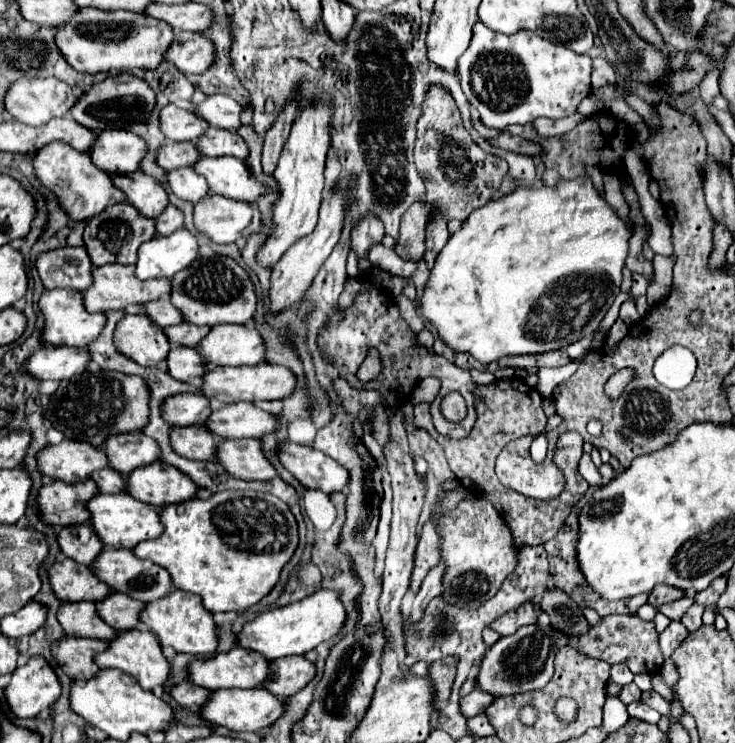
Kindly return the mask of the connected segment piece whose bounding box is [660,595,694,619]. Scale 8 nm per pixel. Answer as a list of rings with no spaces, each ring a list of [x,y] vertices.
[[[684,595],[682,599],[678,599],[678,601],[674,601],[674,603],[666,603],[666,605],[662,605],[660,613],[664,613],[664,615],[670,617],[670,619],[680,619],[692,603],[694,603],[694,599],[692,599],[690,595]]]

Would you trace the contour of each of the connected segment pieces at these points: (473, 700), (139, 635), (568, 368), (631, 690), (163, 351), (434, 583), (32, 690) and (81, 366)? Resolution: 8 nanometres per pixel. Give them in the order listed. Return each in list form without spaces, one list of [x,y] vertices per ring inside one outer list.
[[[474,689],[472,693],[460,699],[460,707],[466,717],[474,717],[478,711],[484,711],[492,701],[494,697],[490,697],[488,693],[482,693],[482,689]]]
[[[130,629],[130,631],[118,633],[118,637],[114,641],[110,641],[108,649],[104,653],[98,653],[94,657],[94,661],[100,669],[120,669],[120,671],[132,675],[146,691],[152,691],[154,687],[164,685],[166,681],[172,679],[170,663],[162,655],[162,647],[158,645],[158,637],[154,637],[154,633],[150,633],[148,629],[144,629],[144,631]]]
[[[586,355],[574,359],[572,363],[568,363],[568,365],[564,365],[564,367],[556,367],[556,369],[540,369],[540,371],[538,371],[540,381],[538,381],[538,387],[536,387],[536,389],[538,389],[544,397],[550,397],[552,391],[554,391],[554,387],[560,385],[562,381],[566,381],[570,375],[574,375],[574,371],[576,371],[584,361],[586,361]]]
[[[628,683],[628,685],[624,685],[622,691],[620,691],[620,699],[622,699],[626,705],[630,705],[630,703],[636,701],[636,699],[640,699],[640,695],[642,695],[642,691],[638,689],[636,683]]]
[[[146,313],[126,315],[114,331],[114,343],[120,353],[144,367],[156,367],[158,363],[164,363],[172,349],[162,329],[150,321]]]
[[[440,561],[436,565],[436,569],[432,569],[432,573],[426,575],[426,579],[424,579],[416,599],[414,599],[414,607],[412,607],[412,619],[414,621],[420,619],[424,607],[430,603],[430,599],[442,593],[442,573],[444,573],[444,569],[446,569],[446,565],[442,565],[442,561]]]
[[[30,657],[26,665],[18,667],[6,687],[6,701],[14,715],[34,717],[50,709],[60,697],[60,681],[44,657]]]
[[[68,345],[40,349],[26,363],[26,371],[36,375],[38,379],[56,379],[62,381],[66,377],[74,377],[88,369],[90,355],[86,349],[70,349]]]

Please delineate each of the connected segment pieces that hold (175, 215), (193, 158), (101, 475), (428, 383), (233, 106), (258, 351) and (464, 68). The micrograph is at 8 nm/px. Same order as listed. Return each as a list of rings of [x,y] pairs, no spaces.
[[[168,205],[166,211],[156,219],[158,235],[170,235],[180,227],[184,227],[184,213],[174,205]]]
[[[168,141],[158,151],[158,165],[166,171],[170,169],[182,169],[192,167],[202,155],[198,153],[198,147],[194,143],[172,143]]]
[[[102,469],[92,473],[92,479],[98,483],[102,493],[124,493],[128,487],[128,479],[126,475],[114,471],[114,469]]]
[[[426,377],[426,381],[420,381],[420,385],[414,391],[414,403],[422,403],[422,401],[432,403],[434,397],[438,395],[438,389],[440,389],[440,379]]]
[[[212,95],[212,97],[208,97],[206,103],[196,107],[196,113],[202,119],[206,119],[212,127],[236,131],[242,125],[240,123],[242,107],[228,95]]]
[[[214,325],[202,339],[200,353],[208,365],[260,365],[266,359],[266,343],[256,327]]]
[[[476,21],[466,53],[458,59],[462,91],[478,109],[486,127],[500,129],[512,123],[532,123],[538,117],[562,119],[576,113],[580,101],[590,95],[592,59],[578,55],[564,45],[554,45],[528,29],[504,35]]]

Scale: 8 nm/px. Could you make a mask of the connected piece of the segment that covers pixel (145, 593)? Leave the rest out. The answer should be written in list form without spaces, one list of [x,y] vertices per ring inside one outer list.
[[[104,549],[98,555],[98,559],[90,565],[90,569],[96,573],[96,577],[100,577],[100,581],[108,583],[114,591],[126,593],[128,597],[134,597],[136,601],[142,601],[142,603],[158,601],[174,591],[170,573],[166,573],[162,567],[158,567],[152,561],[142,561],[134,557],[132,549]]]

